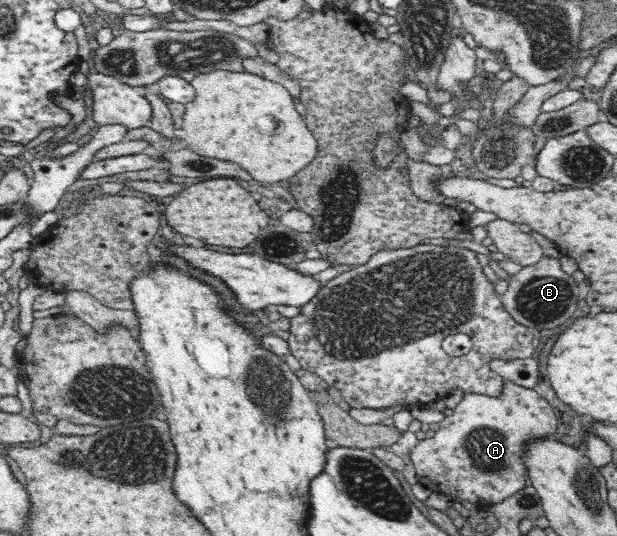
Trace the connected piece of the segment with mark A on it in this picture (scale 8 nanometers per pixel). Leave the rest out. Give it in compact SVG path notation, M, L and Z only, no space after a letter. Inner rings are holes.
M505 380L501 396L485 394L462 394L453 413L439 423L439 429L431 438L420 440L409 453L421 485L432 492L464 498L478 506L497 504L526 488L525 446L531 440L553 436L557 430L557 416L546 399L537 395L535 389L525 388Z

